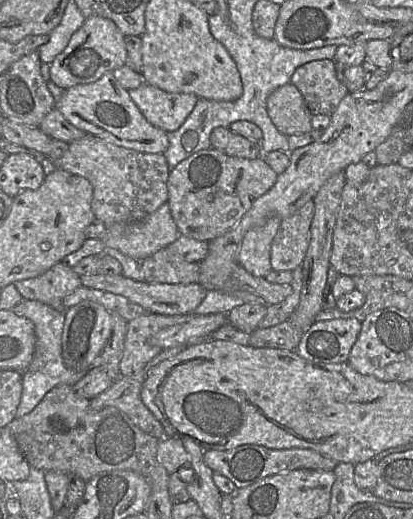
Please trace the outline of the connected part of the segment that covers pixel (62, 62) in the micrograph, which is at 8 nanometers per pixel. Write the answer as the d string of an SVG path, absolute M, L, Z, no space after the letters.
M89 16L80 29L73 34L66 48L50 64L50 80L64 90L79 84L94 83L105 73L112 72L125 65L126 59L125 35L117 25L112 20L104 17Z

